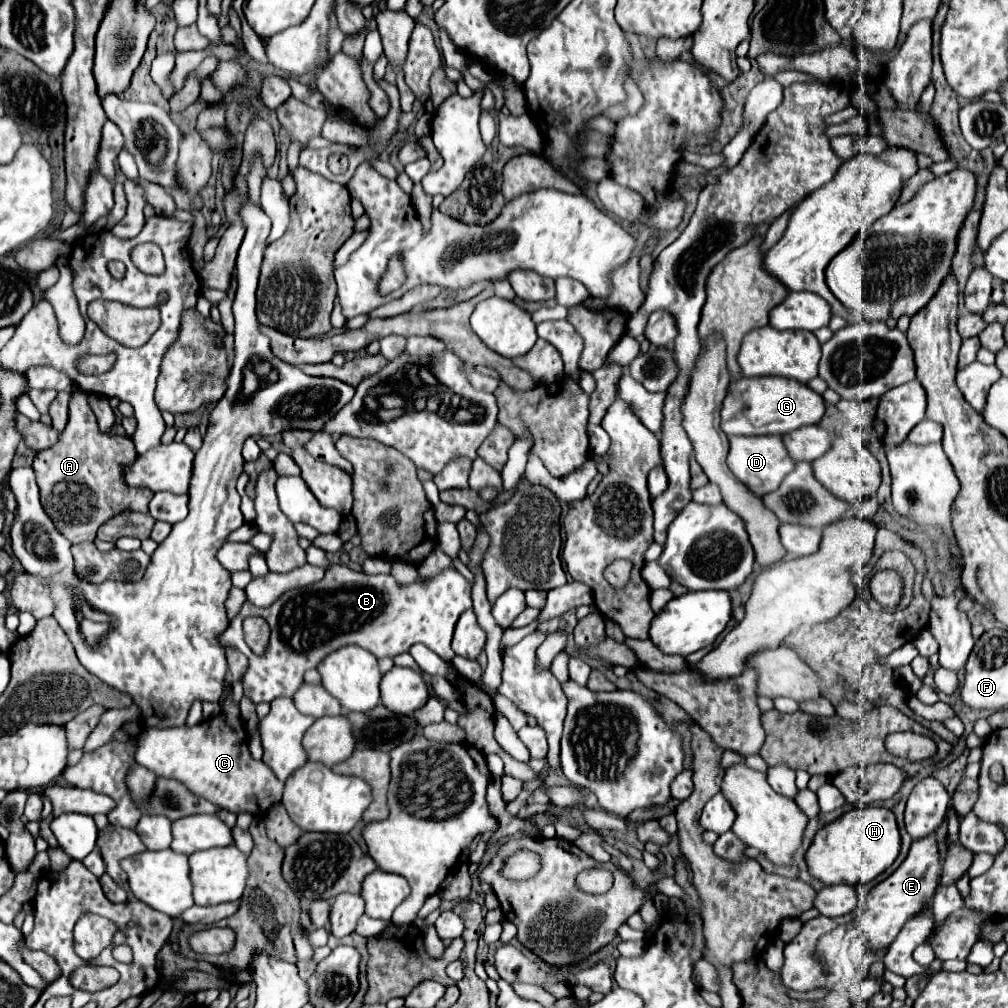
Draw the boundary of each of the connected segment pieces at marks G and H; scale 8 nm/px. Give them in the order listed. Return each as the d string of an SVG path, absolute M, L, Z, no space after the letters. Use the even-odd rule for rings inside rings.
M763 376L763 378L739 378L729 384L723 410L721 410L721 428L725 434L787 434L795 428L819 424L825 414L825 400L821 394L811 390L807 384L781 376Z
M855 808L839 820L823 826L807 850L809 872L823 884L867 884L885 872L901 850L895 814L889 808Z

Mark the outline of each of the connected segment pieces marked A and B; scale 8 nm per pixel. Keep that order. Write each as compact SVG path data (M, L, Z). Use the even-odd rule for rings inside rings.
M73 390L69 422L59 442L37 452L33 460L33 470L41 490L41 504L71 544L93 542L97 528L121 510L129 508L147 512L153 492L149 488L133 488L125 482L125 468L129 468L135 458L137 452L133 440L129 436L101 432L87 404L87 394L83 394L83 390Z
M333 564L323 580L287 590L267 608L257 608L255 604L245 602L229 628L219 636L219 642L223 648L231 646L249 658L249 670L243 676L243 690L253 704L261 704L279 696L293 696L303 684L303 674L307 670L317 668L327 654L349 644L359 644L375 652L375 656L385 658L409 652L413 644L421 642L443 660L453 660L453 628L461 612L469 608L471 582L457 568L445 568L431 578L417 578L411 584L399 584L391 574L371 576ZM245 616L263 616L271 626L271 640L265 656L255 656L245 646L241 626Z

